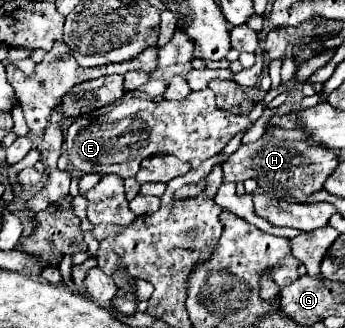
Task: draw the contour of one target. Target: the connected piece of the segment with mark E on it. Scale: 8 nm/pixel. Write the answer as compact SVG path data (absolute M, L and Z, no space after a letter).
M211 89L191 91L181 101L153 103L141 97L125 97L121 103L109 107L101 117L77 119L65 137L65 149L73 167L81 173L119 173L123 179L135 177L141 159L151 153L169 153L189 161L197 169L205 159L223 151L223 147L243 129L255 121L251 117L233 115L215 105Z

